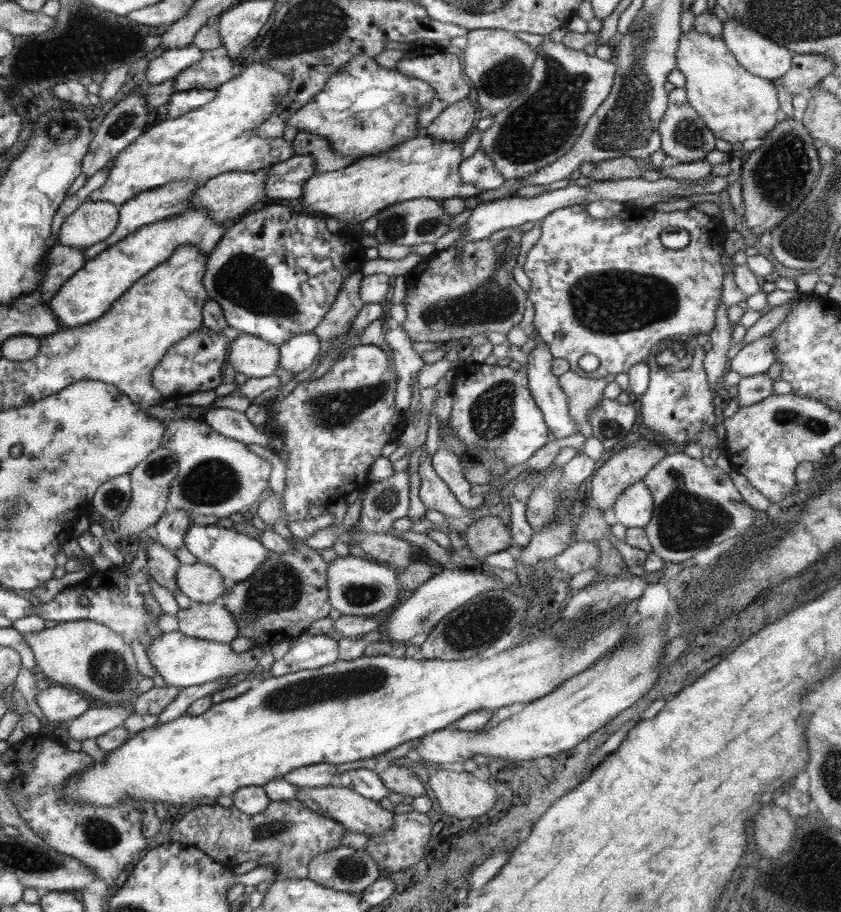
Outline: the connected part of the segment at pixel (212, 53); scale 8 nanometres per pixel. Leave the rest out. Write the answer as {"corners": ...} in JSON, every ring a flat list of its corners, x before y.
{"corners":[[223,46,203,50,202,58,196,64,185,68,174,78,174,91,217,89,221,84,232,80,238,71,234,60]]}

